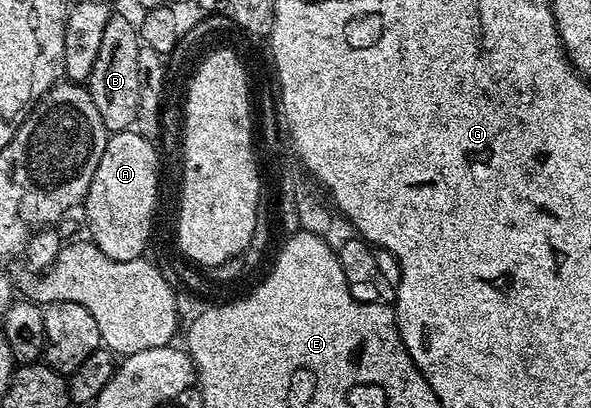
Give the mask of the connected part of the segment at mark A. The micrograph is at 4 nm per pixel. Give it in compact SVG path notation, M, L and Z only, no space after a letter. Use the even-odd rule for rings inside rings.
M134 129L111 132L106 149L102 149L102 161L98 161L98 169L94 169L94 181L90 181L90 189L82 204L84 219L88 222L87 238L102 249L106 257L114 257L114 261L141 258L152 239L152 218L156 215L156 198L160 195L160 155L156 146L153 140L142 137Z

